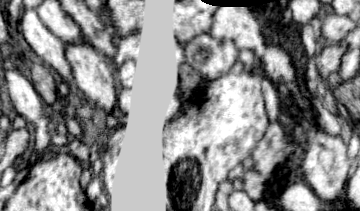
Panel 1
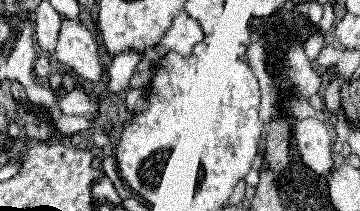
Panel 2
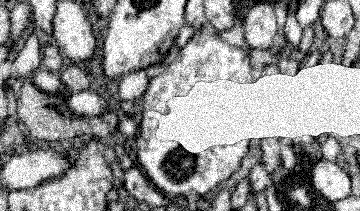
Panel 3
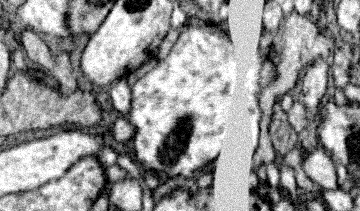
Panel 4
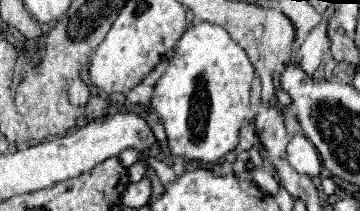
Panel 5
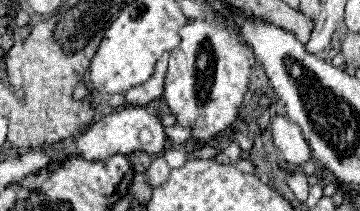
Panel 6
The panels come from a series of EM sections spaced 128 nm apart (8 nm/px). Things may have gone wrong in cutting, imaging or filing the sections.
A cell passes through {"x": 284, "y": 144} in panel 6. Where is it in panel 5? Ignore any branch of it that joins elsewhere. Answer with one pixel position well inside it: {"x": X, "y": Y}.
{"x": 302, "y": 154}

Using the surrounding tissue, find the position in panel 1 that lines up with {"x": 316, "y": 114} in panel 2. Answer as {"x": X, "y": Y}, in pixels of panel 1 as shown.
{"x": 329, "y": 115}

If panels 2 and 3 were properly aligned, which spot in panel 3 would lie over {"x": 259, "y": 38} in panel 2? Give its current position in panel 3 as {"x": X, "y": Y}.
{"x": 245, "y": 34}

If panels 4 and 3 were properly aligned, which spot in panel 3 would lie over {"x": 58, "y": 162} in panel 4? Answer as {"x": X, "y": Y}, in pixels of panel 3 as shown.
{"x": 72, "y": 163}

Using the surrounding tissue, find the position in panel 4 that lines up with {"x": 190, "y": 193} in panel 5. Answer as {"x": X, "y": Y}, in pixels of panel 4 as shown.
{"x": 174, "y": 191}

